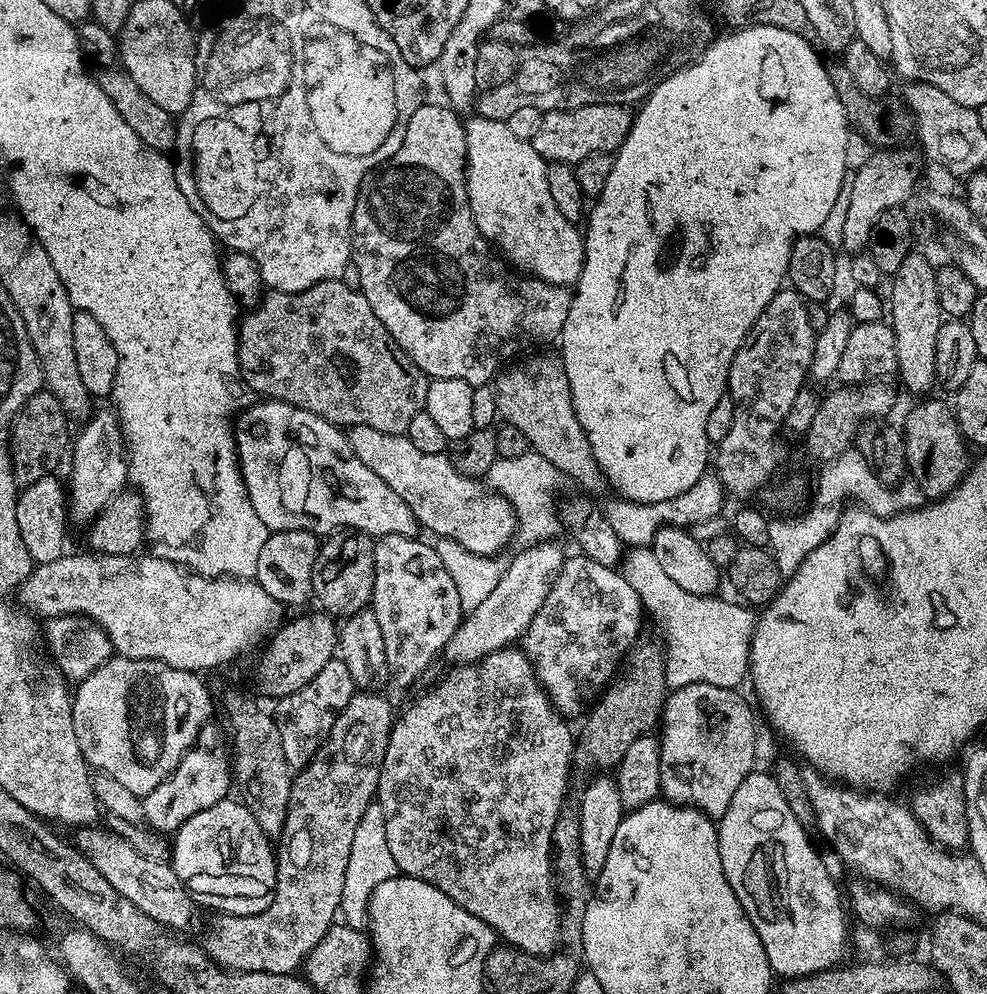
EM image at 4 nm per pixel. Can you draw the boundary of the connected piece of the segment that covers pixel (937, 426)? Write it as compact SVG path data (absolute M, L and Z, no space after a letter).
M928 400L920 404L902 425L905 442L905 458L908 460L907 471L911 479L920 488L929 501L941 500L960 485L961 480L968 475L970 459L969 445L964 435L960 433L960 424L951 403L943 404L940 400Z

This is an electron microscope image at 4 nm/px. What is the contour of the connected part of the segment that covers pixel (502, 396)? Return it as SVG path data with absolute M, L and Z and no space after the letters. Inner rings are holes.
M559 353L538 354L512 366L503 369L494 382L499 408L497 415L505 423L517 426L526 435L529 447L552 462L565 477L571 477L584 489L581 491L590 496L609 492L609 482L594 458L583 426L578 422L569 378Z

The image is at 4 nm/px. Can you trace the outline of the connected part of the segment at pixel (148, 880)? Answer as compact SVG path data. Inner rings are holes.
M81 826L75 829L76 849L96 867L98 874L102 874L106 878L106 882L110 882L110 886L114 886L114 890L118 890L118 894L122 894L122 898L130 898L130 902L134 902L134 906L138 906L138 910L142 910L142 914L154 918L154 922L163 924L168 930L180 930L176 928L186 927L192 920L194 896L184 887L184 883L178 878L171 863L146 858L146 854L138 854L138 850L134 850L134 846L130 846L130 842L126 842L126 838L122 838L111 830L104 828L103 830L100 829L100 826Z

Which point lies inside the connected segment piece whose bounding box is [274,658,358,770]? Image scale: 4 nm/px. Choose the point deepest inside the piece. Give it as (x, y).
(304, 717)

